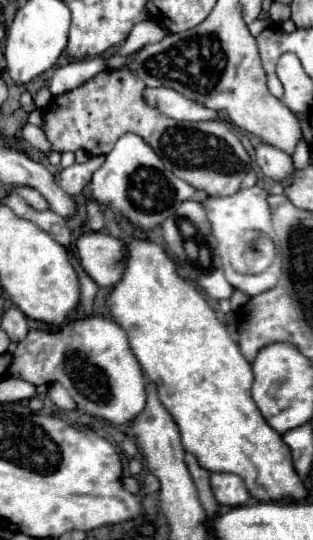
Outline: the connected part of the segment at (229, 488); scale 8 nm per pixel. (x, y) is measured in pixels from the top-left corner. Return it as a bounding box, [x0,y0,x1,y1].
[211,474,251,506]

